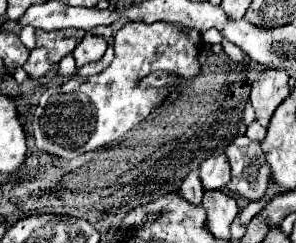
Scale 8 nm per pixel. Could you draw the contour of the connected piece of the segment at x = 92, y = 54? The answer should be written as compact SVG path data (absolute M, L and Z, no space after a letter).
M85 34L83 42L73 52L73 56L77 60L77 68L81 68L87 62L97 62L105 54L105 50L107 50L107 40L105 38Z

